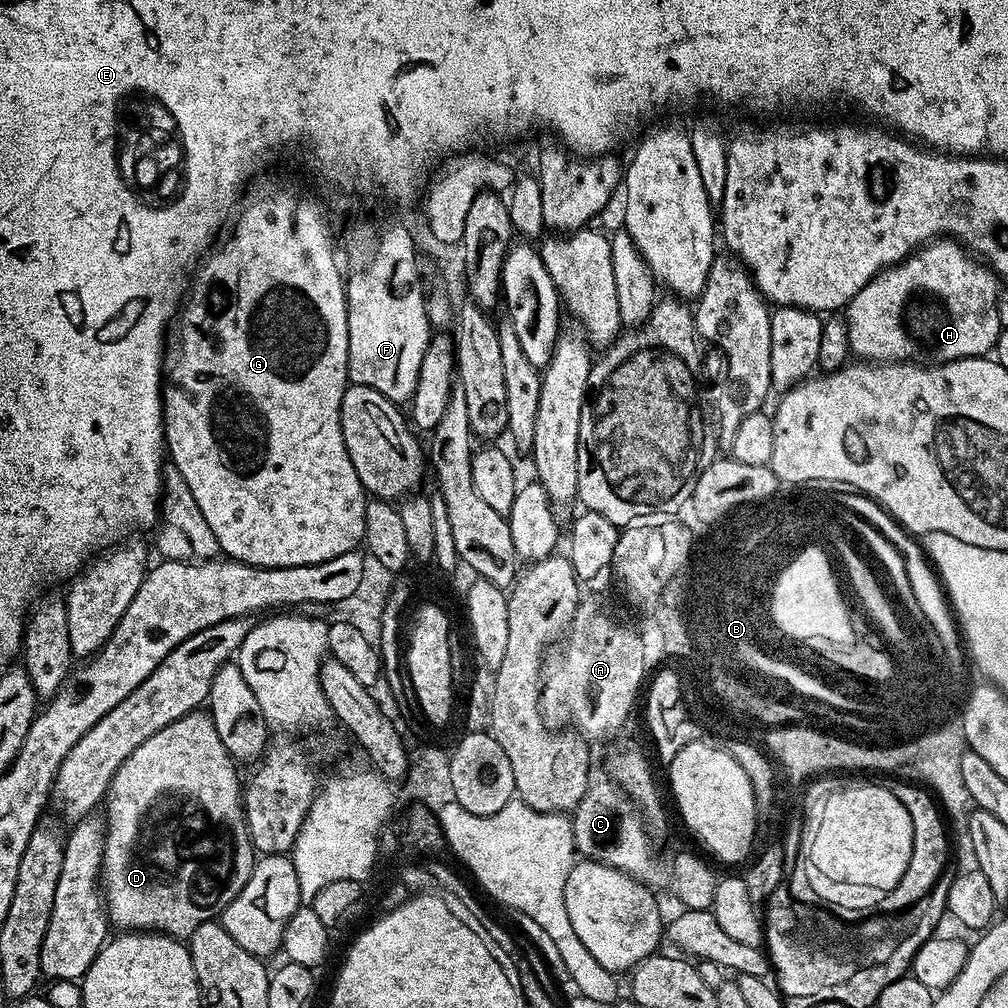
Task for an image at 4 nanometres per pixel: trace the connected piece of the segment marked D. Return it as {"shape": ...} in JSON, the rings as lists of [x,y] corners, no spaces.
{"shape":[[[195,710],[178,718],[170,726],[158,730],[114,774],[114,778],[108,787],[106,808],[108,804],[108,816],[106,815],[106,831],[104,833],[104,857],[100,863],[100,883],[102,885],[102,899],[111,927],[124,932],[159,932],[162,936],[174,936],[177,938],[191,938],[194,930],[207,920],[216,920],[224,907],[246,886],[250,874],[254,870],[258,859],[258,853],[252,847],[252,839],[248,833],[248,819],[244,817],[244,793],[242,791],[242,776],[236,773],[237,761],[222,746],[222,738],[218,738],[218,730],[214,730],[214,722],[211,715],[204,710]]]}

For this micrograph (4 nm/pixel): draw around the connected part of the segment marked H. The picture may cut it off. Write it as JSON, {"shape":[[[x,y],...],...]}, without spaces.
{"shape":[[[937,238],[917,248],[900,263],[879,272],[854,294],[846,306],[851,355],[864,362],[911,362],[925,366],[949,364],[971,356],[987,357],[995,349],[1002,331],[996,309],[1001,287],[996,273],[969,255],[957,241]]]}

